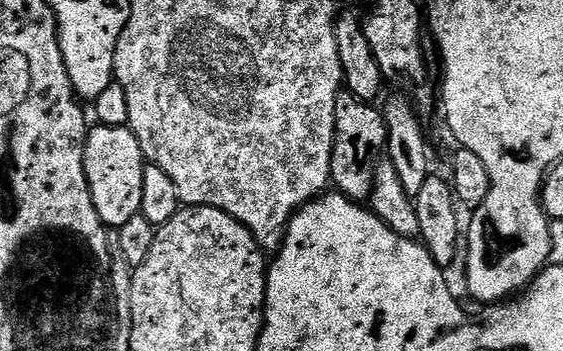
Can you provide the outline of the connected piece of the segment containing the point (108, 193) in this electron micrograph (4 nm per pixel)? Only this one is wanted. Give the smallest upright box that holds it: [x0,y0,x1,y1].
[83,126,145,230]

